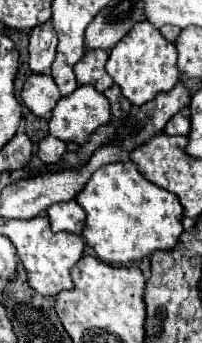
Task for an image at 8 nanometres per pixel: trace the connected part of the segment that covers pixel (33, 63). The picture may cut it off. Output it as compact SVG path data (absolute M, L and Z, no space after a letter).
M44 22L30 32L30 44L28 44L28 66L34 74L46 74L54 62L56 56L56 32L50 22Z

